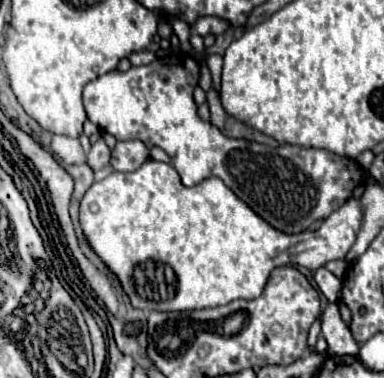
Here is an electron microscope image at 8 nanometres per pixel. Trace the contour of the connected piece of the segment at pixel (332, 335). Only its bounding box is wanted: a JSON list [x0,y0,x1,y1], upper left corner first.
[322,304,358,356]

